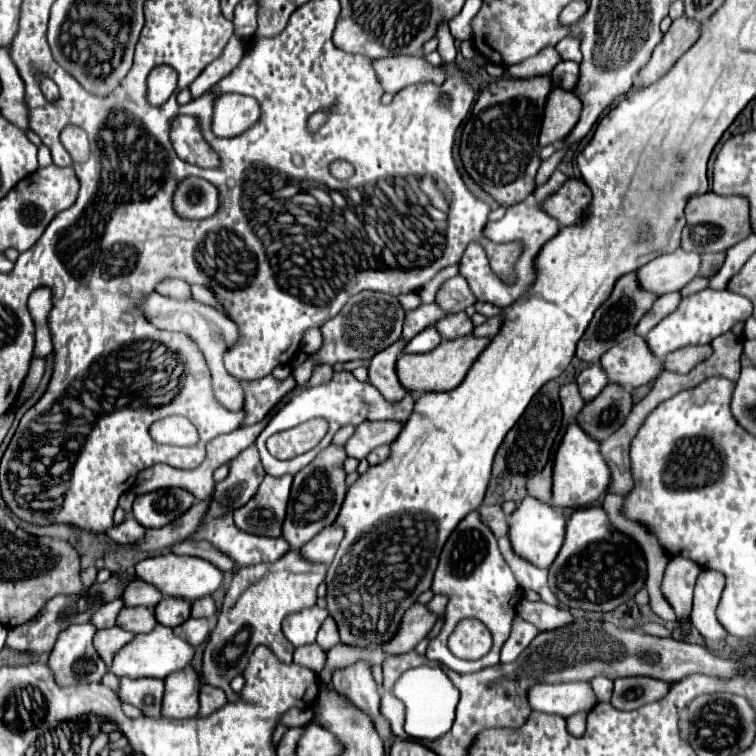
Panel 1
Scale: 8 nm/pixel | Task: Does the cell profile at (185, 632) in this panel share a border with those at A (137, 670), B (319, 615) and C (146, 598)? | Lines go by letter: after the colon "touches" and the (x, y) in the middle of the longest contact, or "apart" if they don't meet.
A: touches (182, 638)
B: apart
C: apart

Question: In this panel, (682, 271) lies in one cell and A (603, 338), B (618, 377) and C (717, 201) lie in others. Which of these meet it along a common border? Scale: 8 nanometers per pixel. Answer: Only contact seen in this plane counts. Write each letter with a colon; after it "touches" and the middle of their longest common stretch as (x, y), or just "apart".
A: touches (644, 289)
B: apart
C: touches (689, 251)

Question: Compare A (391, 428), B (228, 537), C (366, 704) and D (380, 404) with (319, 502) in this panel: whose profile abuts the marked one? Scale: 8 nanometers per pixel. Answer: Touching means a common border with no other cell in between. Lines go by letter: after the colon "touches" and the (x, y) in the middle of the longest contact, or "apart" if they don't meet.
A: touches (344, 452)
B: touches (286, 541)
C: apart
D: touches (315, 455)

